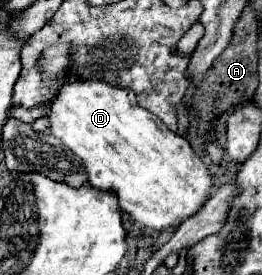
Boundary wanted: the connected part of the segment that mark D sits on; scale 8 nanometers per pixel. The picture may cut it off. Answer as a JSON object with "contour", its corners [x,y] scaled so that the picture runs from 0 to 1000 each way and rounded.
{"contour":[[[202,164],[149,215],[164,309],[187,316],[202,295],[233,302],[218,316],[210,360],[179,375],[187,404],[179,433],[195,440],[187,484],[225,498],[240,527],[256,527],[294,571],[317,578],[317,600],[340,629],[340,665],[363,687],[439,702],[454,716],[462,760],[485,767],[523,818],[553,818],[576,833],[615,840],[637,818],[691,811],[698,796],[752,775],[798,716],[813,651],[775,585],[760,578],[760,564],[714,520],[714,505],[645,476],[607,425],[531,389],[515,338],[500,324],[447,324],[385,295],[294,295],[294,280],[256,265],[263,236],[271,236],[263,164]]]}

